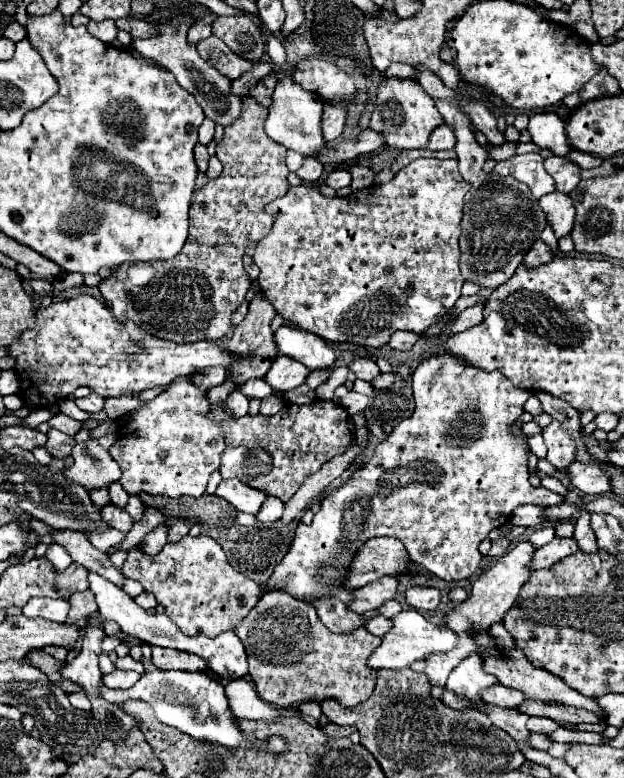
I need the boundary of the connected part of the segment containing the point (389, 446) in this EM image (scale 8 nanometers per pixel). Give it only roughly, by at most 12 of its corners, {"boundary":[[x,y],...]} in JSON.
{"boundary":[[449,352],[415,368],[411,418],[297,526],[271,576],[339,596],[393,536],[445,582],[529,482],[529,390]]}

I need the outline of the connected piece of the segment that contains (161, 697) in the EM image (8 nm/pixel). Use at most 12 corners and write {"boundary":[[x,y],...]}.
{"boundary":[[151,670],[107,702],[153,706],[195,740],[245,740],[223,684],[205,672]]}

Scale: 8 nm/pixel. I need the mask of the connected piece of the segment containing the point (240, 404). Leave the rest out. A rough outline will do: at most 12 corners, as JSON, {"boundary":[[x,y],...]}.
{"boundary":[[238,391],[232,392],[226,403],[233,418],[248,413],[249,399]]}

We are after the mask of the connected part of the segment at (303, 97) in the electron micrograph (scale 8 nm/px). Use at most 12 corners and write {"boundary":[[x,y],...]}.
{"boundary":[[279,78],[265,132],[287,150],[319,152],[323,102]]}

